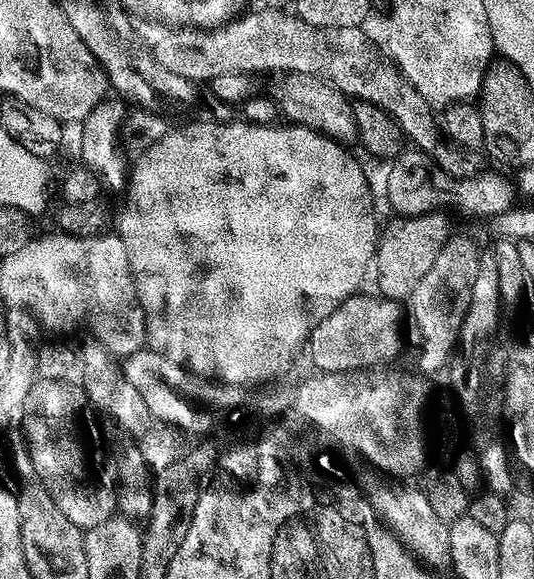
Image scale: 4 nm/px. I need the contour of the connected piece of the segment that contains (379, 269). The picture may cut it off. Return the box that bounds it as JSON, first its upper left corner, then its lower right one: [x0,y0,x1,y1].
[373,211,449,301]

